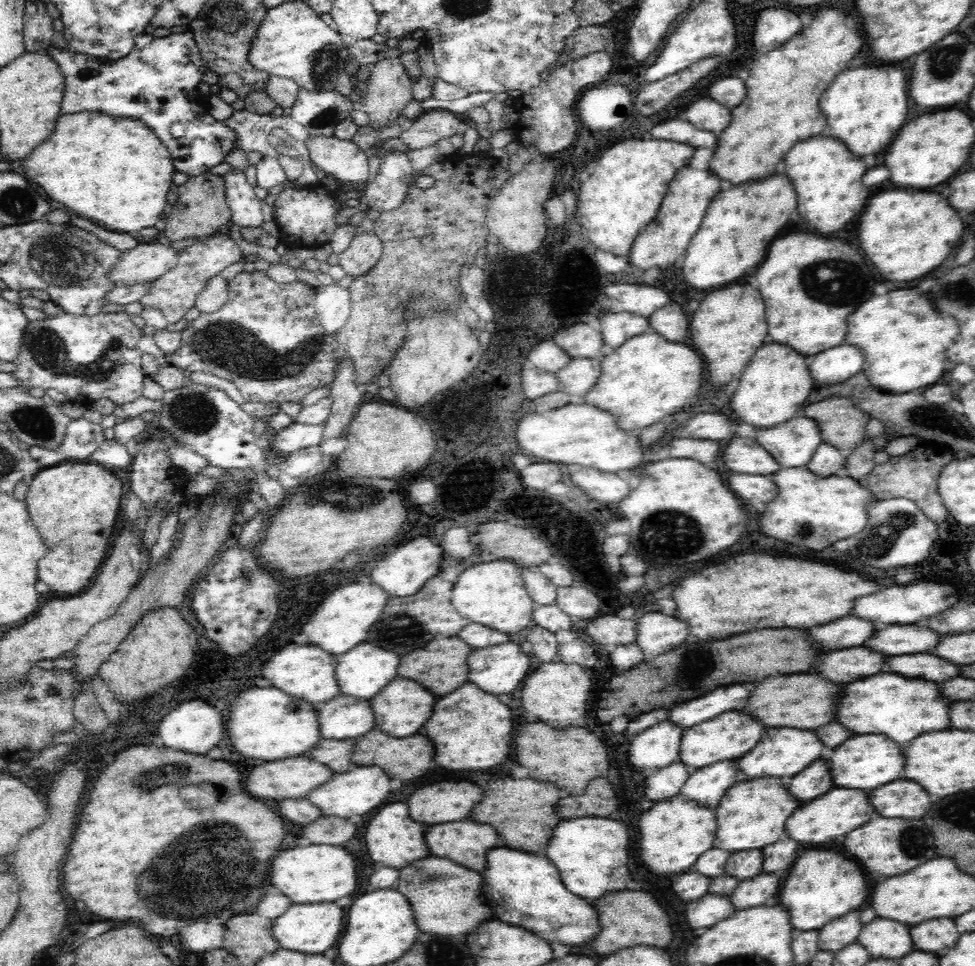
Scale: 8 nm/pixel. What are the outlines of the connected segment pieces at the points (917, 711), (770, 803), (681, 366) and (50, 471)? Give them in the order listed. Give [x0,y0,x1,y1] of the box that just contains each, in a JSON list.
[[838,673,950,744],[714,778,798,850],[578,334,704,430],[26,461,124,593]]

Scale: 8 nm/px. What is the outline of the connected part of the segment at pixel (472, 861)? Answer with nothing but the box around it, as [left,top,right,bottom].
[426,822,498,870]

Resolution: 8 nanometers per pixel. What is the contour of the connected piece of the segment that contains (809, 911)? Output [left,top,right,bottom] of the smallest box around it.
[780,850,870,930]

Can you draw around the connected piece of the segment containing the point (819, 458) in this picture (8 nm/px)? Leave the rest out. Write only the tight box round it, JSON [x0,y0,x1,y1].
[807,442,849,478]

